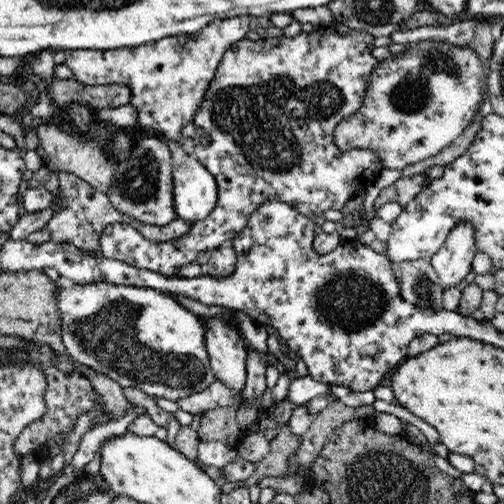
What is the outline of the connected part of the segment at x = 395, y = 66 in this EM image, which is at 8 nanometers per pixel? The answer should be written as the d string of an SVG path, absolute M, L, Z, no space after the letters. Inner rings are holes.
M420 40L420 42L409 43L407 46L408 48L404 53L391 54L386 60L378 62L378 66L374 68L374 72L372 72L372 76L370 76L370 82L368 82L368 86L366 86L366 92L364 92L364 106L362 106L356 114L344 118L344 120L336 126L336 130L334 130L335 142L341 152L352 150L352 148L366 148L377 154L384 168L398 171L402 171L407 166L414 165L417 162L422 162L440 154L444 148L455 142L460 134L466 130L466 126L472 124L474 121L476 111L480 108L479 104L482 100L482 95L486 93L483 89L484 84L486 84L484 77L486 75L486 67L483 66L479 56L471 45L454 46L447 42L440 42L439 40Z

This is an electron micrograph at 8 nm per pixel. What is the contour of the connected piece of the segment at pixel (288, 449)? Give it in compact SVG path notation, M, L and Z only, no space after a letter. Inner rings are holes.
M283 426L278 429L278 434L270 440L270 452L255 463L255 470L252 475L243 481L226 481L220 486L223 494L228 494L238 487L250 487L257 484L262 478L280 478L292 476L293 472L288 465L290 456L298 450L300 439L290 431L290 426Z

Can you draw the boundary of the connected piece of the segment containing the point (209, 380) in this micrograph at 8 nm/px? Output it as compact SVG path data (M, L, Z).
M64 279L58 282L58 286L62 341L75 362L100 371L123 387L134 387L151 397L166 398L172 402L206 390L217 379L206 351L206 325L172 295L154 289L108 283L78 286Z

